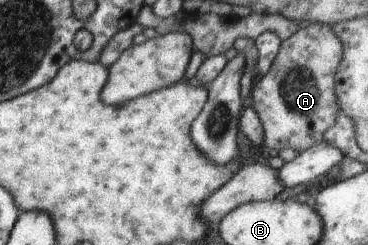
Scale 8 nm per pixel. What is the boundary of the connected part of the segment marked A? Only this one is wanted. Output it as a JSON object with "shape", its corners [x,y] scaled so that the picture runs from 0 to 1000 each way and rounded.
{"shape":[[[832,90],[793,147],[764,171],[761,212],[728,294],[696,314],[698,339],[685,359],[677,408],[712,502],[717,592],[742,624],[780,604],[813,620],[837,612],[872,584],[880,543],[908,514],[913,478],[924,465],[908,384],[908,314],[929,224],[929,184],[899,102]]]}

